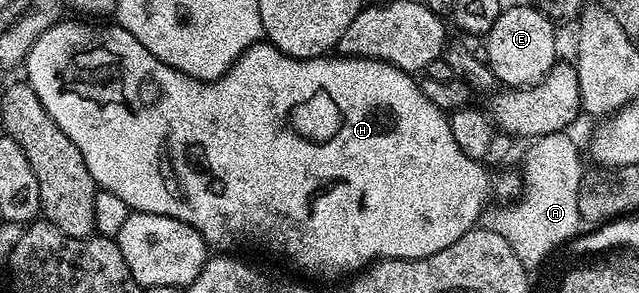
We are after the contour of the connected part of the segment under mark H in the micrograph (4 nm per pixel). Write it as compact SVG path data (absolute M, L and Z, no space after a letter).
M61 19L53 28L46 30L38 42L34 42L26 61L26 82L34 94L38 94L38 102L46 106L46 114L58 122L58 130L62 130L62 134L66 134L66 138L78 146L86 162L86 170L90 170L97 189L122 198L131 211L162 214L194 226L194 230L202 234L209 249L232 250L236 240L248 244L252 240L251 236L256 240L268 239L270 247L284 248L285 254L292 256L293 262L312 276L347 277L359 273L377 260L413 260L438 254L438 250L446 250L450 242L458 242L462 234L477 227L489 207L488 195L492 192L489 169L476 160L466 158L466 154L458 150L458 142L454 142L454 134L450 130L449 113L434 106L434 102L422 94L419 83L409 73L392 64L339 54L299 60L282 54L282 50L273 44L261 42L244 51L222 78L199 80L154 58L154 54L150 54L150 50L146 50L146 46L142 46L142 42L121 28L119 23L84 23L88 24Z

